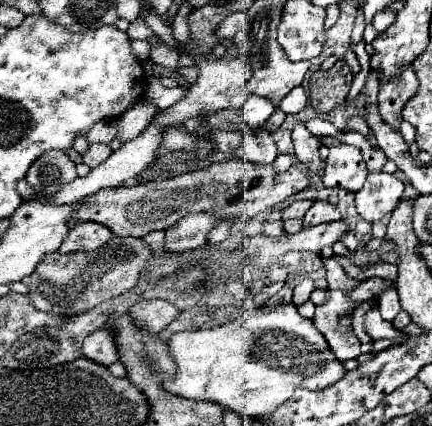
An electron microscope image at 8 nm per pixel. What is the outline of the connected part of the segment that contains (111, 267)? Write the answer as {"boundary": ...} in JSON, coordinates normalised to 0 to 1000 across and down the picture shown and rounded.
{"boundary":[[[262,556],[248,575],[220,589],[178,589],[141,599],[137,589],[100,603],[90,627],[72,641],[72,707],[90,730],[118,730],[127,739],[183,739],[220,716],[299,683],[326,650],[331,617],[350,603],[350,589],[326,561]]]}

